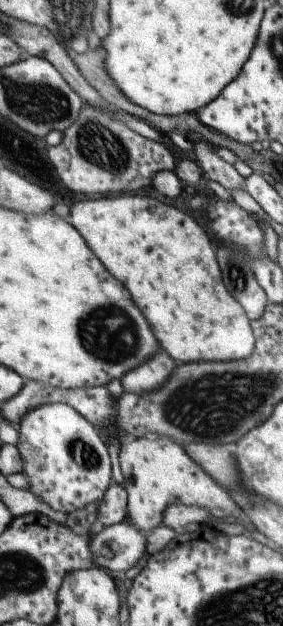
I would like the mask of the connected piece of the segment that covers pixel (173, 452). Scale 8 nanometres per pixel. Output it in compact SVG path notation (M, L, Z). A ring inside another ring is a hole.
M144 436L134 439L131 443L124 443L117 454L119 471L123 474L122 486L127 492L126 512L128 520L142 535L147 536L161 524L163 514L170 505L197 506L214 510L219 508L224 512L232 512L237 521L245 521L236 503L223 491L184 451L180 444L167 437Z

